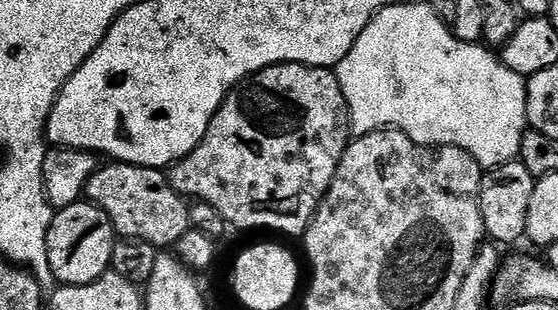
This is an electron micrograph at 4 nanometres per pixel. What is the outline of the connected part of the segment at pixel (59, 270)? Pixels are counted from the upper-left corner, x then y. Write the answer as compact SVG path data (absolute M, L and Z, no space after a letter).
M88 201L60 208L54 214L50 229L47 231L47 261L58 284L87 285L110 270L113 262L115 232L107 213Z

